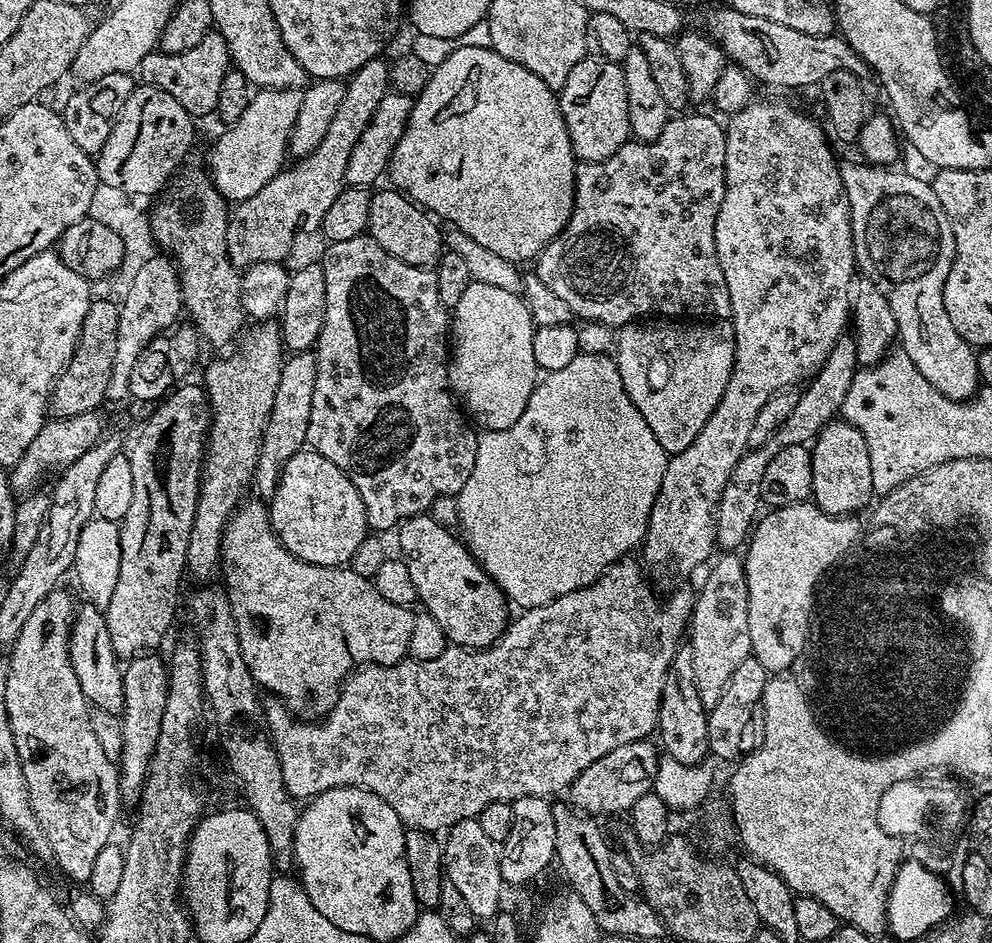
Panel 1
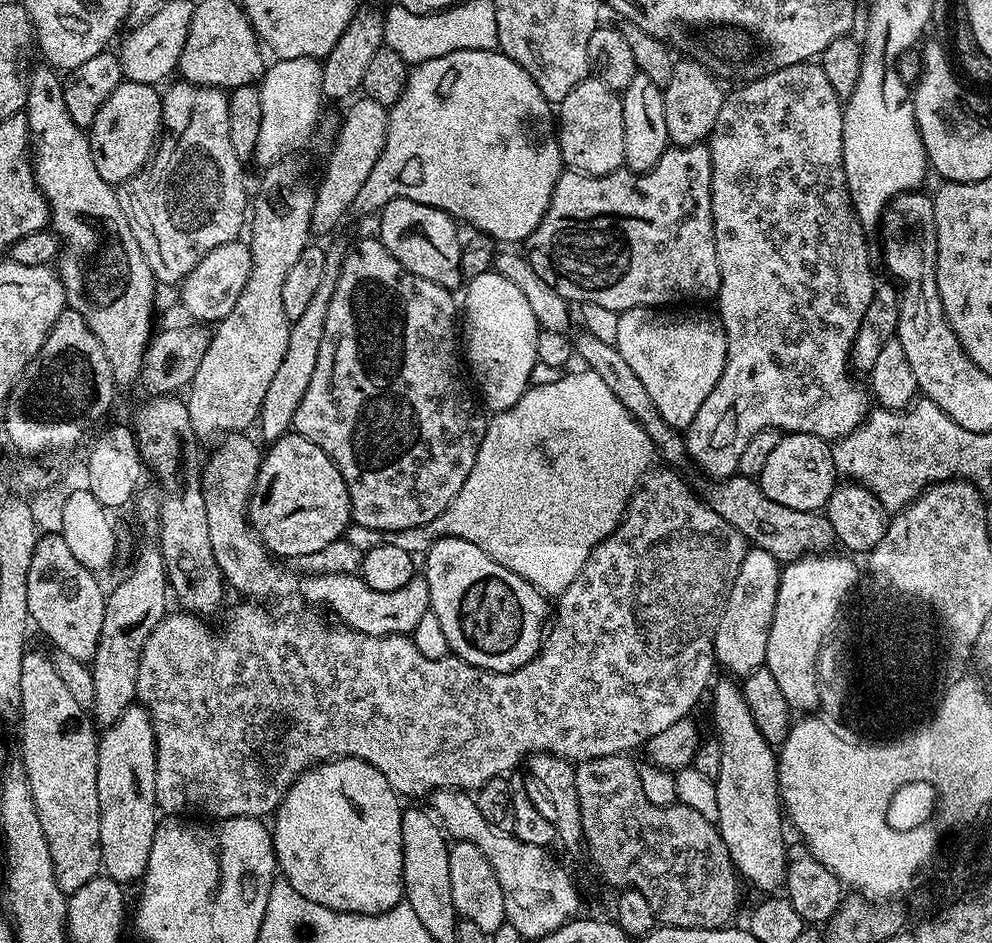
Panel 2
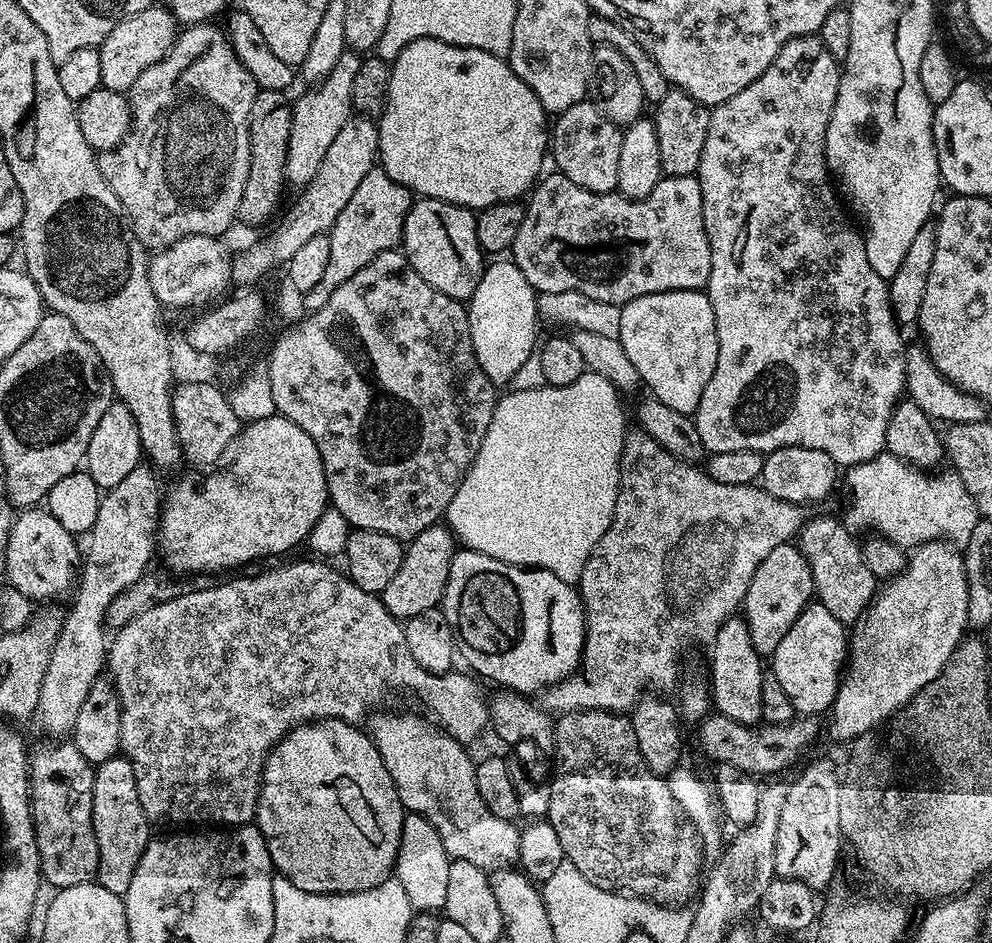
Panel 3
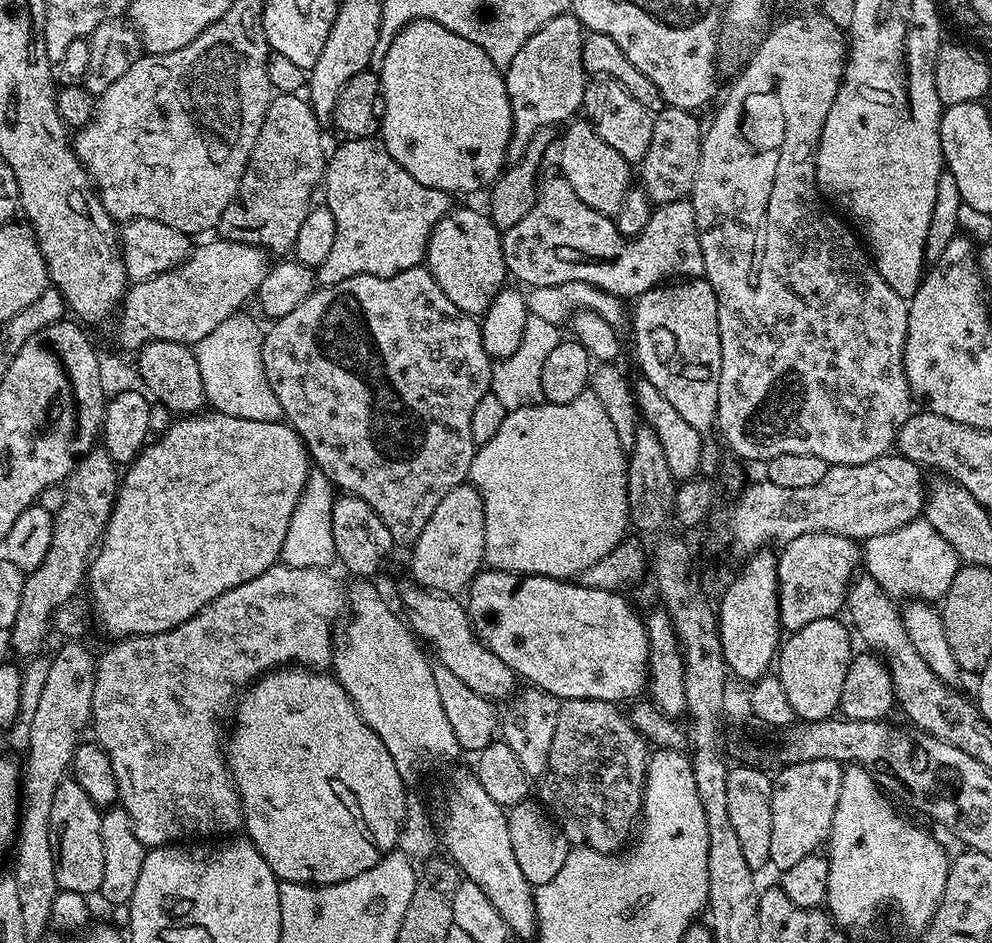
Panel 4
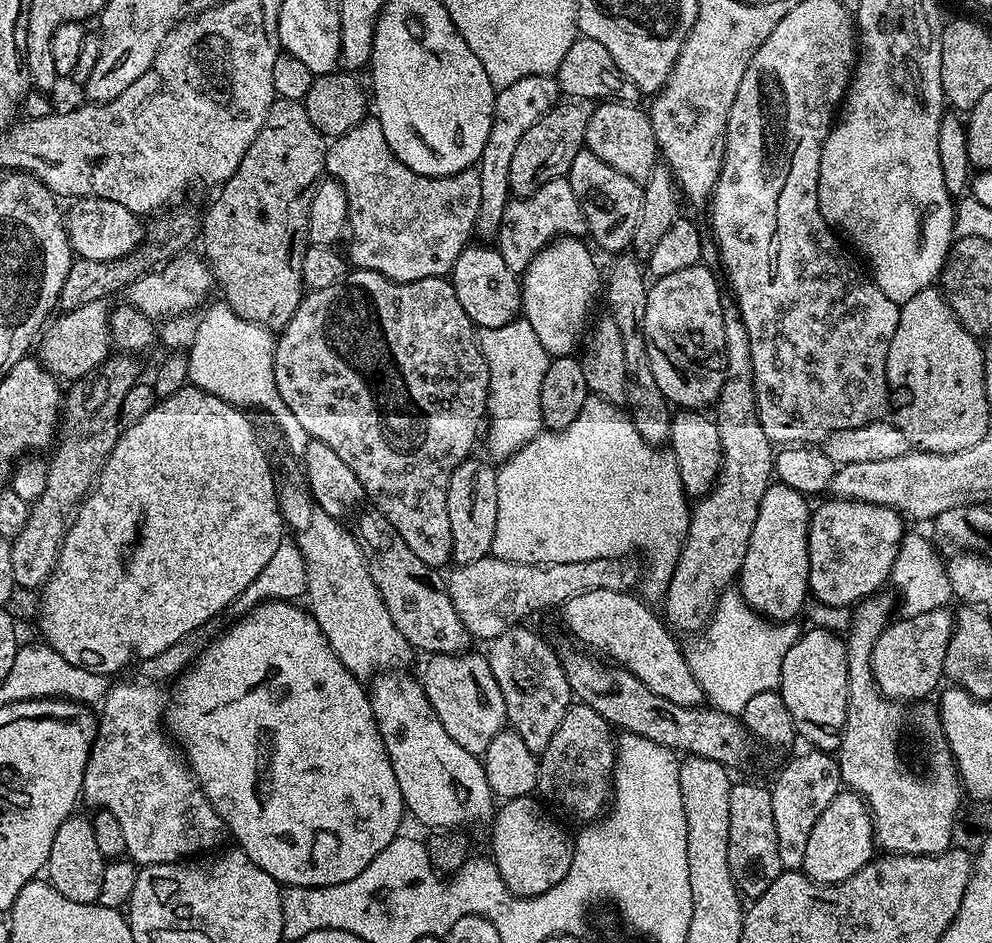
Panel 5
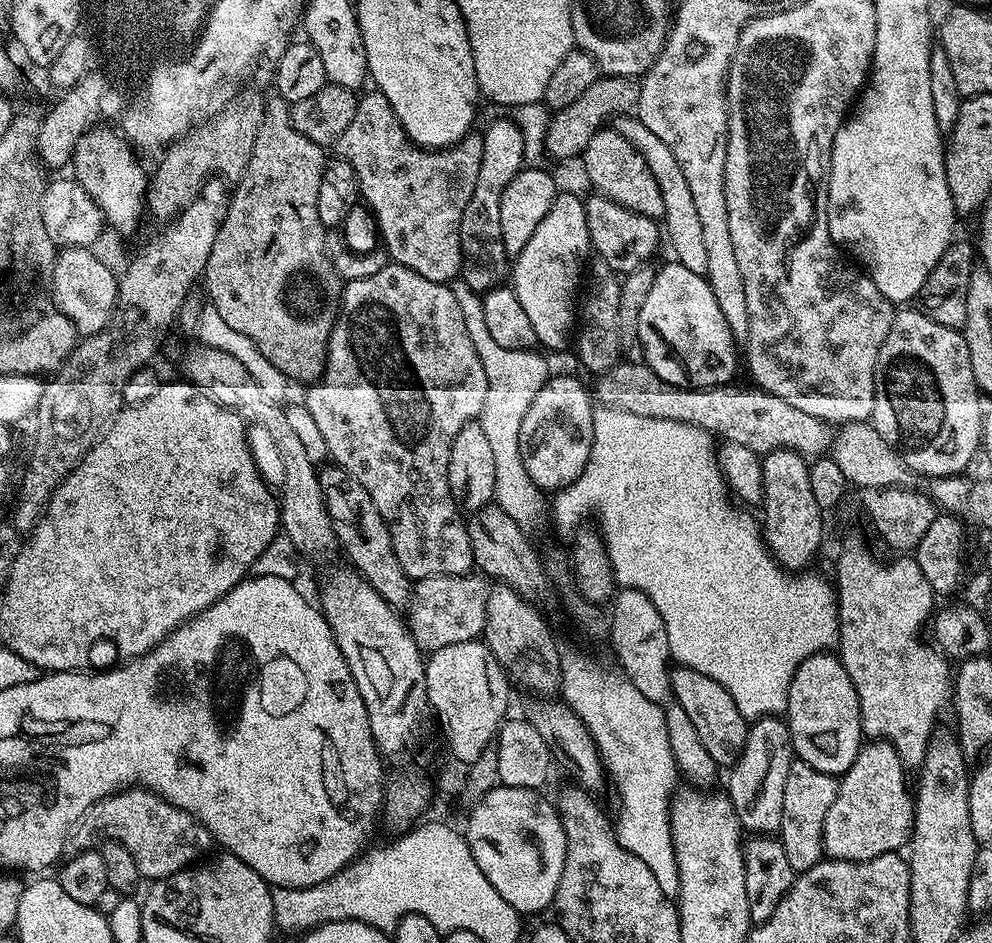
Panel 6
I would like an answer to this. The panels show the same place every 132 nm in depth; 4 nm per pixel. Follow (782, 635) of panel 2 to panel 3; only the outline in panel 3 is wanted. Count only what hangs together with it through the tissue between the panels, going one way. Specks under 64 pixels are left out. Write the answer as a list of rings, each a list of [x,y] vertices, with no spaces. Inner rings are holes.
[[[819,602],[804,608],[802,614],[798,614],[794,626],[786,630],[786,638],[778,642],[770,657],[770,672],[778,678],[778,682],[782,682],[782,690],[786,690],[794,710],[801,717],[816,718],[821,715],[819,712],[827,713],[831,709],[840,689],[842,669],[849,648],[850,640],[845,625]]]

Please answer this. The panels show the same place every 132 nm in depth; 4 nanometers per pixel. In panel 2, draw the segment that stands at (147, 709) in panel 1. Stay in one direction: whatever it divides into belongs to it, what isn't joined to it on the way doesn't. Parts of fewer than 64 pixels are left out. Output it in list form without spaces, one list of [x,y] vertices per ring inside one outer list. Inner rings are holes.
[[[142,706],[128,708],[118,722],[114,722],[108,728],[103,729],[96,745],[98,754],[98,810],[100,811],[100,866],[103,875],[123,886],[143,881],[144,872],[150,862],[150,846],[154,846],[154,830],[158,823],[158,809],[156,807],[156,739],[154,738],[154,726],[150,714]]]

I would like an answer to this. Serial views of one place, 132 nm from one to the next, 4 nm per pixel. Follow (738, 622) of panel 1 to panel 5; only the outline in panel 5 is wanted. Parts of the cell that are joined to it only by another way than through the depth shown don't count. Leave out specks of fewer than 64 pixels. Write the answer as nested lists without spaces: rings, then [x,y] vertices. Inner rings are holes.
[[[824,499],[819,501],[821,504],[817,508],[815,505],[811,509],[808,522],[808,557],[810,558],[808,590],[813,599],[826,606],[851,609],[860,601],[867,600],[869,596],[877,595],[883,589],[880,587],[889,583],[894,558],[898,558],[900,543],[904,541],[906,535],[904,529],[906,520],[899,512],[886,506],[857,500]]]

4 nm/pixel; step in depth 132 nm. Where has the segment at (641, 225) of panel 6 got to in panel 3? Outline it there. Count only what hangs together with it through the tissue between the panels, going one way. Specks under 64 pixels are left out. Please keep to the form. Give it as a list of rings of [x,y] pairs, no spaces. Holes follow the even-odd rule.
[[[581,102],[570,106],[565,112],[555,117],[556,125],[550,128],[550,160],[554,163],[555,171],[560,172],[574,186],[582,186],[591,192],[617,191],[618,182],[618,158],[622,151],[622,138],[624,133],[621,125],[610,122],[610,118],[603,116],[591,102]]]

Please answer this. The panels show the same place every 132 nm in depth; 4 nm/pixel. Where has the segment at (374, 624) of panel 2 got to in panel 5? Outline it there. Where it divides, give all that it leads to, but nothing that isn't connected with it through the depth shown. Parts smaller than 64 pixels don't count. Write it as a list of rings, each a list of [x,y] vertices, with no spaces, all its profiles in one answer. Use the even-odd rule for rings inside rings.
[[[476,459],[464,460],[452,471],[446,494],[446,510],[450,514],[452,560],[457,565],[478,562],[478,558],[489,555],[498,526],[497,469],[487,459]]]

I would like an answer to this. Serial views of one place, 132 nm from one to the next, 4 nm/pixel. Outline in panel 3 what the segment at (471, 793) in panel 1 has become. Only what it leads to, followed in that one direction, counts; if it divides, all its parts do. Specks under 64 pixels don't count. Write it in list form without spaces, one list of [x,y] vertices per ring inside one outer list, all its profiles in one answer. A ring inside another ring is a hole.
[[[639,426],[625,431],[624,445],[620,455],[620,485],[616,495],[616,505],[610,526],[606,534],[594,546],[586,566],[582,570],[578,581],[578,591],[580,602],[584,606],[584,654],[582,657],[582,673],[573,674],[561,684],[553,684],[542,696],[542,704],[549,713],[563,714],[565,712],[585,712],[586,710],[602,710],[603,712],[627,713],[636,707],[636,703],[651,690],[656,694],[668,694],[677,687],[682,679],[680,673],[680,659],[684,656],[684,651],[694,644],[711,645],[712,640],[718,634],[718,630],[728,619],[743,605],[744,595],[750,586],[750,578],[754,578],[754,570],[762,566],[763,560],[770,555],[770,550],[774,546],[782,546],[789,543],[804,527],[806,519],[805,509],[798,504],[775,500],[768,492],[759,486],[743,484],[742,486],[726,486],[722,482],[714,482],[707,471],[698,469],[689,461],[679,460],[674,454],[670,454],[650,434],[646,434]],[[311,558],[312,560],[296,560],[293,564],[284,564],[281,568],[272,568],[269,572],[260,572],[257,576],[244,576],[241,580],[228,580],[225,584],[216,584],[213,588],[200,588],[197,592],[181,591],[178,596],[170,601],[162,602],[160,605],[150,607],[144,614],[138,615],[133,621],[127,622],[121,628],[115,629],[113,638],[111,637],[110,643],[107,645],[107,663],[106,672],[110,677],[112,684],[116,687],[118,694],[118,702],[122,710],[122,738],[120,739],[120,752],[124,759],[134,766],[134,778],[138,782],[138,802],[142,802],[142,810],[147,814],[149,821],[156,822],[156,820],[181,820],[181,825],[184,826],[248,826],[255,821],[256,818],[256,803],[260,797],[260,775],[264,773],[264,763],[271,752],[273,746],[286,735],[289,730],[295,728],[297,724],[311,722],[314,720],[345,720],[348,724],[359,725],[360,719],[364,715],[369,715],[368,708],[375,709],[380,699],[387,694],[391,688],[401,688],[404,692],[413,692],[430,711],[431,715],[438,721],[439,727],[446,730],[447,735],[452,736],[458,743],[468,746],[471,745],[471,740],[476,740],[484,732],[484,727],[487,729],[490,724],[488,717],[488,706],[486,703],[486,695],[480,689],[481,681],[473,678],[471,675],[463,676],[457,670],[451,670],[444,673],[444,675],[436,675],[428,673],[414,662],[414,657],[410,654],[410,649],[406,646],[406,634],[404,633],[404,624],[397,620],[388,612],[388,607],[384,605],[381,597],[374,592],[367,592],[362,590],[362,586],[355,584],[353,580],[348,579],[343,571],[340,572],[336,568],[331,568],[331,563],[321,562],[319,559]]]

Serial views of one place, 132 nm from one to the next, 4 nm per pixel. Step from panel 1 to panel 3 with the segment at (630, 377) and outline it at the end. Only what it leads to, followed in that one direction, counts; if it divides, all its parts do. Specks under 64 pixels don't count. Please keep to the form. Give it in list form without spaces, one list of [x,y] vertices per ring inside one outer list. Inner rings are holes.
[[[674,290],[634,298],[621,307],[619,341],[634,362],[643,387],[649,388],[655,399],[670,410],[695,413],[718,362],[714,306],[710,306],[707,291]]]

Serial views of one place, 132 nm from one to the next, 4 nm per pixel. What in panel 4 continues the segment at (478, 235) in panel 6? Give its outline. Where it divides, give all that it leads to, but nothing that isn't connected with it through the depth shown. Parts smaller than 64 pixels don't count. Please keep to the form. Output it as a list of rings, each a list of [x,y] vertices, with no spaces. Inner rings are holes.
[[[565,14],[550,18],[542,30],[526,38],[526,46],[522,46],[522,50],[514,54],[514,62],[503,69],[506,94],[510,98],[512,111],[509,157],[519,158],[526,150],[528,139],[538,130],[563,125],[579,113],[576,111],[580,104],[585,103],[586,73],[582,66],[582,42],[585,35],[585,29],[577,16]]]

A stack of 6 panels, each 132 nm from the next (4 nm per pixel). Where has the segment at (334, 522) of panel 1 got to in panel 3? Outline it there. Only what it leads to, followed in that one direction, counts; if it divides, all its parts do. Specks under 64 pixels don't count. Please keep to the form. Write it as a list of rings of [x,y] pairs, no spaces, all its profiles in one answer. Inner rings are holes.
[[[269,414],[268,416],[262,418],[261,420],[253,420],[241,431],[238,437],[238,449],[240,448],[240,453],[236,456],[236,476],[232,472],[216,472],[220,470],[212,470],[208,477],[205,478],[204,484],[196,485],[192,480],[180,480],[172,489],[169,490],[168,494],[163,497],[162,500],[162,515],[159,517],[158,525],[158,544],[162,549],[164,547],[164,563],[163,567],[167,569],[168,572],[172,574],[179,574],[178,572],[224,572],[227,568],[240,568],[243,564],[252,564],[255,560],[260,560],[263,556],[280,556],[283,552],[288,552],[291,550],[295,544],[303,545],[307,541],[308,536],[311,531],[314,530],[315,523],[318,522],[323,516],[323,512],[330,507],[330,501],[328,498],[328,487],[326,486],[326,474],[324,473],[324,467],[322,466],[322,458],[318,454],[318,446],[314,446],[314,438],[310,438],[310,434],[306,434],[306,430],[302,430],[302,426],[294,426],[294,422],[290,422],[282,415],[279,414]]]

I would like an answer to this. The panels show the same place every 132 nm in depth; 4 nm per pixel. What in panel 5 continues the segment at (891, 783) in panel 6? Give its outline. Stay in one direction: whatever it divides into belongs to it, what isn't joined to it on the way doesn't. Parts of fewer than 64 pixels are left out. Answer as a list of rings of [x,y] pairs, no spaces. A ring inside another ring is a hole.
[[[841,790],[834,802],[830,802],[830,806],[822,810],[822,818],[814,822],[814,830],[810,830],[802,871],[819,884],[842,882],[862,870],[862,866],[866,866],[873,859],[872,848],[874,849],[872,813],[857,792]]]

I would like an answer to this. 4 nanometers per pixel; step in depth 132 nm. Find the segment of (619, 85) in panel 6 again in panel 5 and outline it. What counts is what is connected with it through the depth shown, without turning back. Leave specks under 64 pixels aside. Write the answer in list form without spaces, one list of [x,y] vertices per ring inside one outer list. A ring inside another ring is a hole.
[[[560,102],[542,118],[538,118],[538,122],[534,122],[526,134],[522,134],[514,149],[514,158],[510,161],[510,193],[513,197],[529,196],[546,182],[559,176],[567,177],[570,162],[574,162],[578,153],[585,151],[584,139],[589,113],[583,103]]]

